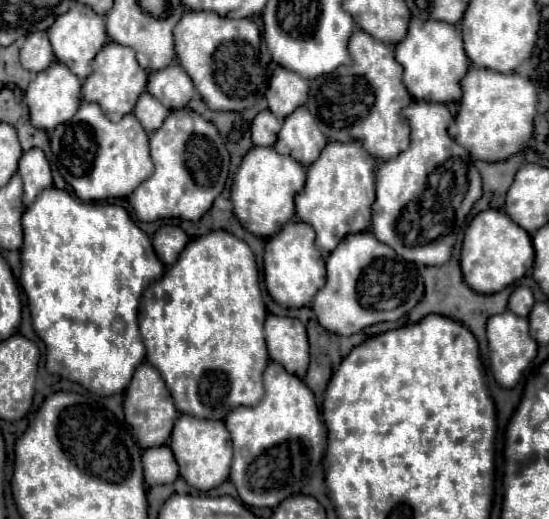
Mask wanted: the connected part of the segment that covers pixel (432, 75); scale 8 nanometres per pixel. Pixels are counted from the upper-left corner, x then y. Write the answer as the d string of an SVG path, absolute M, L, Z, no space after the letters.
M413 18L409 22L407 38L395 46L395 60L403 66L403 84L413 98L443 104L457 102L461 98L459 80L467 72L469 60L465 56L461 32L457 26L439 20Z

